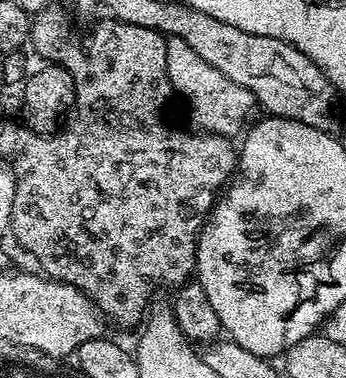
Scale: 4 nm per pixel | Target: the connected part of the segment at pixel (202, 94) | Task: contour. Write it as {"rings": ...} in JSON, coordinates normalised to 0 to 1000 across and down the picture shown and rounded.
{"rings":[[[494,95],[471,122],[471,177],[497,235],[540,270],[546,307],[572,347],[601,357],[676,362],[705,336],[702,323],[737,286],[737,262],[702,228],[688,228],[604,172],[532,103]]]}

